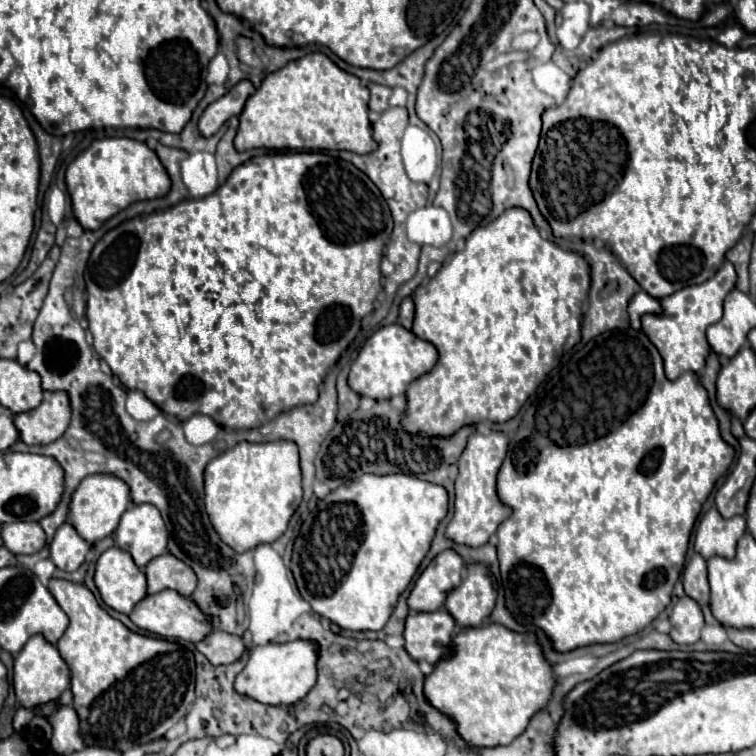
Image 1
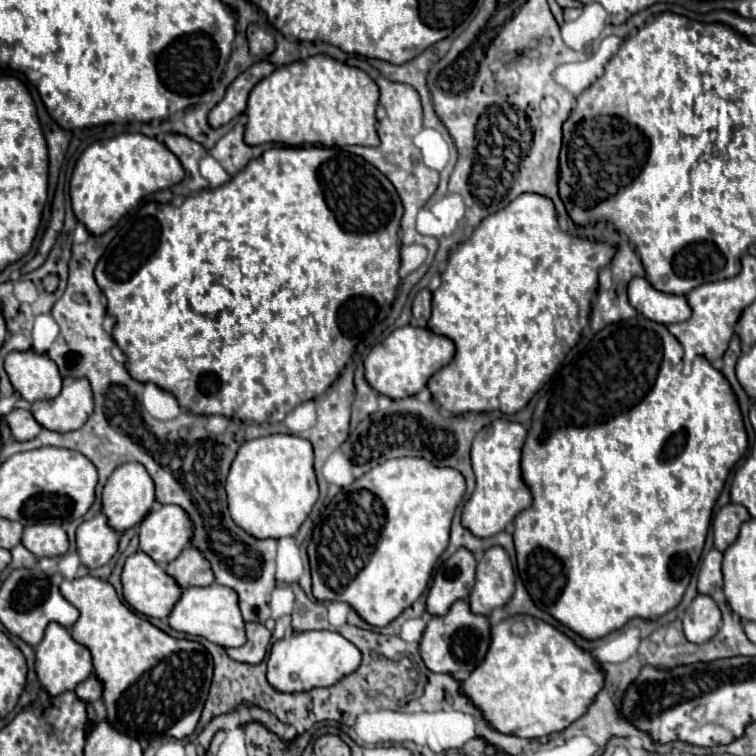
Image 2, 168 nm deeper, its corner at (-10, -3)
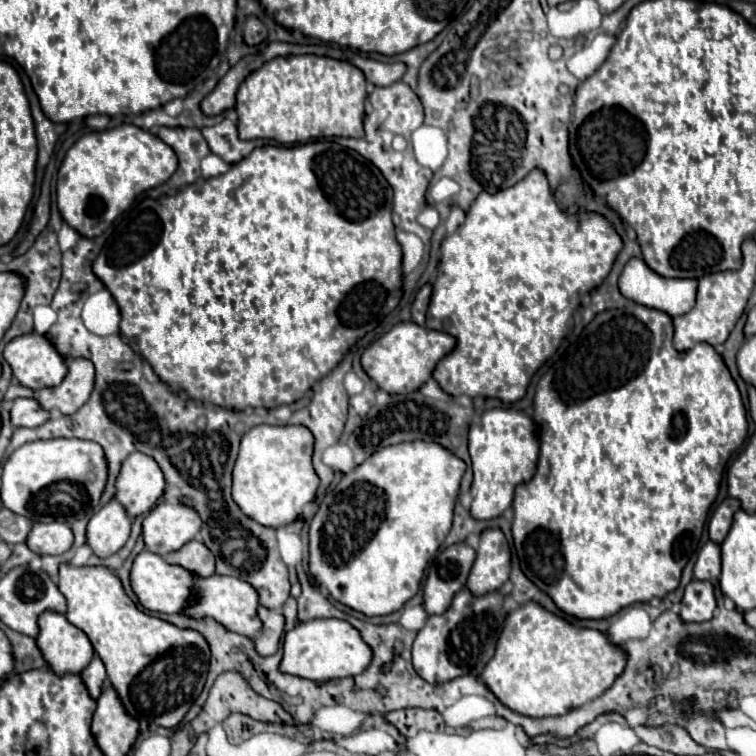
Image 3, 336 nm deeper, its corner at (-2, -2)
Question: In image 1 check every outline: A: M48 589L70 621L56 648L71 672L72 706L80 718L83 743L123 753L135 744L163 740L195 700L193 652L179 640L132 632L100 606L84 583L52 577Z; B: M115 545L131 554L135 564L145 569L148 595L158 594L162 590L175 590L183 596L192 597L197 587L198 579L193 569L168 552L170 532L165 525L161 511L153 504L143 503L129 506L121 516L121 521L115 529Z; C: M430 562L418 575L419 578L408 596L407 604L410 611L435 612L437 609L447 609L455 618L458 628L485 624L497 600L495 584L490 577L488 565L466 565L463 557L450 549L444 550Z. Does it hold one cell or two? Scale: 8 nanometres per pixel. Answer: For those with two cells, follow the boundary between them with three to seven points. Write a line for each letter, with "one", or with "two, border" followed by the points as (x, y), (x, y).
A: one
B: two, border (167, 550), (165, 553), (155, 557), (145, 569)
C: two, border (466, 565), (461, 581), (446, 596), (443, 604), (444, 608)

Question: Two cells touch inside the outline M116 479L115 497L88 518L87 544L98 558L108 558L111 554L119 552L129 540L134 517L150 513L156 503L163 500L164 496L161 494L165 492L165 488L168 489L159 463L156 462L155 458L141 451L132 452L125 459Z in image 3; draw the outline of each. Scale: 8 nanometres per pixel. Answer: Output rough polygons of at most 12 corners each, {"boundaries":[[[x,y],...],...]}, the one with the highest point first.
{"boundaries":[[[132,452],[115,499],[131,517],[150,513],[168,489],[155,458]],[[113,498],[88,518],[98,558],[119,552],[134,517]]]}

